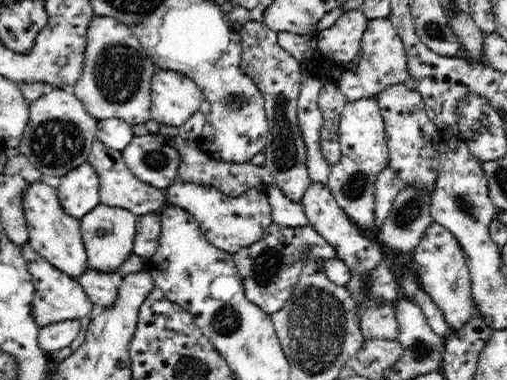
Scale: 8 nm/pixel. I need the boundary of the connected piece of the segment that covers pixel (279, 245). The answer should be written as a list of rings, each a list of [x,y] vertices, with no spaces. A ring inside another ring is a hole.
[[[272,223],[262,234],[259,241],[239,249],[232,256],[244,285],[244,295],[264,313],[271,315],[286,305],[307,259],[336,258],[336,251],[311,224],[292,228]]]

